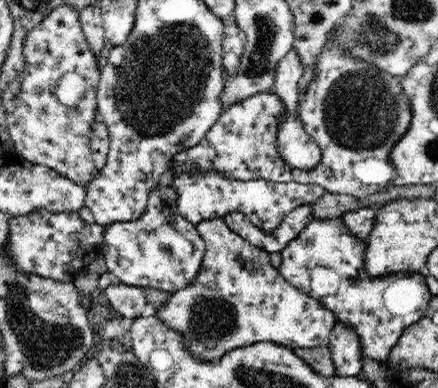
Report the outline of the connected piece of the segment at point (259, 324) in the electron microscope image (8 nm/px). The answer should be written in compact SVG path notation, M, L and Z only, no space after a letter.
M223 218L204 220L196 225L205 241L206 251L196 279L173 292L164 304L156 308L156 317L165 329L172 329L180 337L186 351L198 362L215 364L231 351L243 350L254 343L271 342L298 350L329 346L328 337L337 323L335 312L326 308L321 299L300 291L270 263L269 253L248 243L232 231Z

